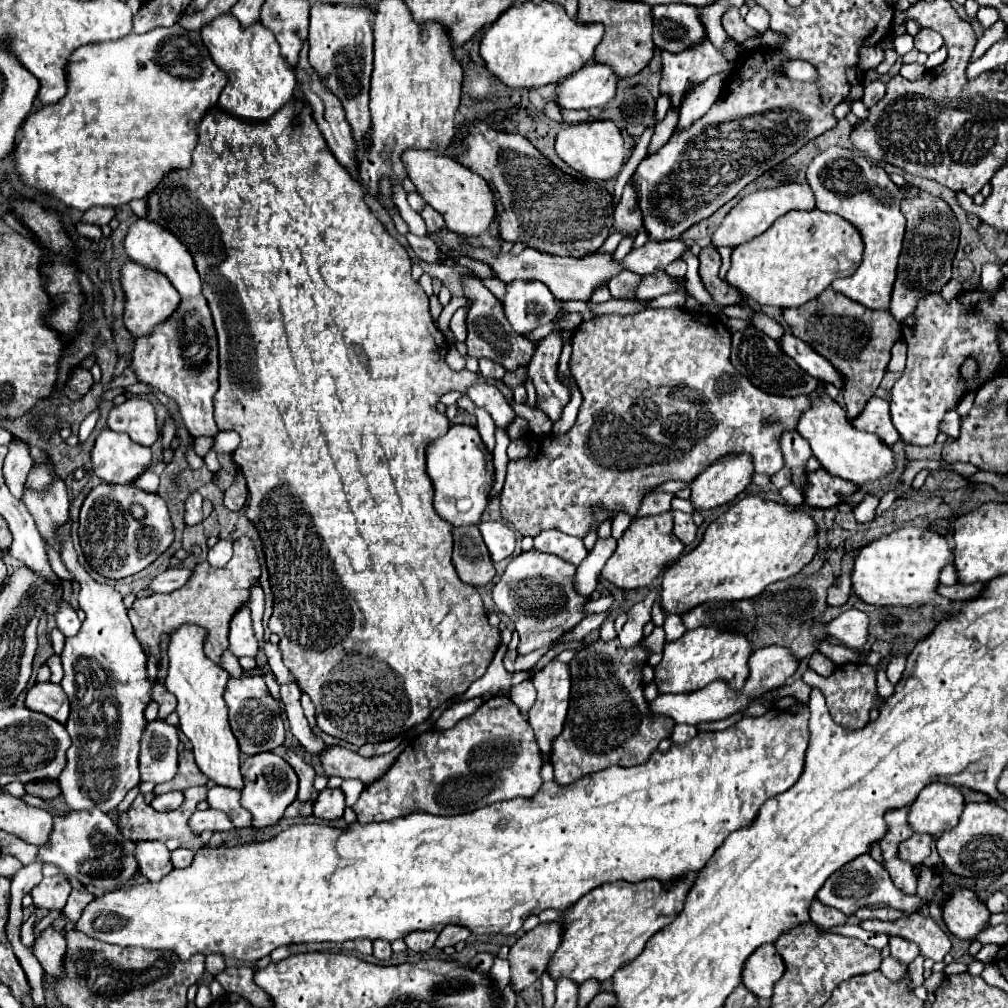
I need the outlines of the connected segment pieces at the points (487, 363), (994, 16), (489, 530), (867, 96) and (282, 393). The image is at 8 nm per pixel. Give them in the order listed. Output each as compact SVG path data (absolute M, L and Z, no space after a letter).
M480 359L480 373L486 375L486 377L494 377L494 379L502 379L504 377L504 367L502 365L496 365L494 361L490 359Z
M980 7L980 11L978 11L976 19L980 21L982 29L986 31L988 27L992 27L992 25L998 21L998 11L996 11L996 9L992 9L992 7Z
M496 521L480 523L478 527L482 531L484 543L486 543L494 563L498 563L500 559L506 559L506 557L512 555L514 545L516 545L516 537L514 537L512 529L508 529L504 523L496 523Z
M878 79L872 82L866 82L864 84L864 95L862 97L862 102L867 108L874 106L882 97L884 97L886 92L886 84Z
M294 101L272 115L268 123L248 123L218 107L208 111L198 125L200 139L192 153L192 167L166 175L156 191L150 193L148 219L160 223L186 243L202 277L202 293L212 309L220 345L220 389L214 395L214 419L220 431L236 431L240 435L234 463L244 475L250 491L246 515L262 537L274 591L274 615L268 627L280 635L284 665L294 675L300 691L304 691L316 707L316 725L332 737L362 747L366 743L394 739L424 723L434 709L454 695L464 693L484 675L500 645L500 629L490 627L476 587L462 583L456 575L452 565L452 525L434 511L434 487L424 465L428 443L450 429L448 417L436 409L440 397L454 387L472 385L478 375L468 369L456 373L446 365L446 339L428 313L428 295L410 273L412 261L406 249L390 237L372 215L364 203L364 191L358 181L352 179L346 167L342 167L326 147L312 119L312 111L306 107L300 117L300 127L292 125L292 103Z

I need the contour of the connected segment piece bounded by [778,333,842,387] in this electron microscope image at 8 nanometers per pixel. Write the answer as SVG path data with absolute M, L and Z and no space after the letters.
M784 333L784 337L778 343L780 343L780 349L786 355L790 355L798 363L798 367L802 367L802 371L810 373L816 379L842 387L842 375L838 375L838 371L830 365L830 361L826 361L822 355L818 355L808 343L794 337L792 333Z

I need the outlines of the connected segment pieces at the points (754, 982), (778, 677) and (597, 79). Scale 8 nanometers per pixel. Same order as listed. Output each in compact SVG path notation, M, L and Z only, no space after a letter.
M762 945L750 955L750 959L746 959L744 971L742 971L742 983L756 997L770 999L774 983L778 983L784 971L786 971L786 965L784 965L784 959L778 955L776 947Z
M770 645L754 651L750 657L750 677L742 689L746 695L754 695L766 689L782 687L798 669L800 659L790 653L788 647Z
M584 65L556 87L556 105L564 109L592 109L616 95L618 77L608 65Z

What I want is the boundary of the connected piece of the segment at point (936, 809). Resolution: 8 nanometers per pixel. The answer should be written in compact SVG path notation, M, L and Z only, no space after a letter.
M930 783L924 787L908 811L908 825L914 833L926 833L932 837L952 829L964 809L962 793L944 783Z

